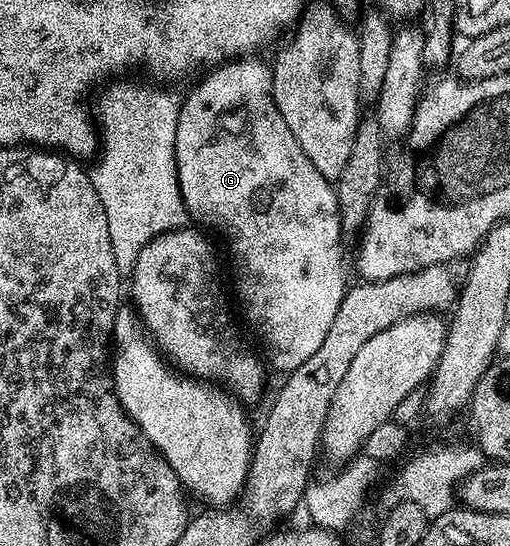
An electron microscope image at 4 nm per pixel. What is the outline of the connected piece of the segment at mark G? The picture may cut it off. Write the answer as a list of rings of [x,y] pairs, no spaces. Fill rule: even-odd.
[[[249,55],[234,61],[225,61],[223,65],[209,68],[199,78],[201,81],[189,91],[188,97],[186,93],[186,96],[181,100],[180,114],[178,115],[178,135],[176,136],[176,174],[178,175],[178,187],[182,195],[185,214],[191,220],[193,217],[197,221],[193,222],[205,230],[217,229],[224,236],[225,243],[228,244],[228,253],[232,256],[233,267],[236,268],[236,293],[240,296],[245,311],[248,312],[249,323],[256,325],[257,335],[269,345],[269,357],[266,357],[267,364],[271,368],[273,365],[280,372],[280,375],[287,375],[298,367],[302,367],[302,363],[306,363],[306,359],[310,359],[310,355],[314,355],[314,351],[318,351],[318,346],[326,340],[326,331],[330,331],[330,323],[334,323],[334,315],[338,315],[338,307],[346,292],[344,249],[340,246],[342,232],[339,203],[333,182],[324,177],[322,171],[318,171],[318,167],[314,167],[314,163],[310,163],[306,151],[302,151],[302,147],[298,147],[298,139],[294,139],[290,127],[286,127],[286,119],[282,119],[276,106],[274,74],[267,64],[263,65],[262,62],[256,60],[260,59]]]

